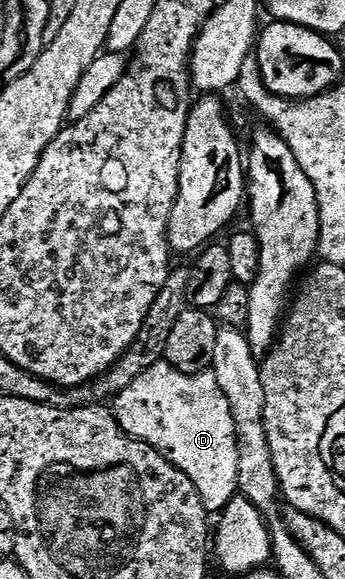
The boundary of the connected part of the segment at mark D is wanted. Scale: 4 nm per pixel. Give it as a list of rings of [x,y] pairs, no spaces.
[[[163,362],[150,366],[114,397],[114,415],[122,431],[158,450],[194,482],[209,513],[220,514],[238,495],[236,423],[230,402],[211,370],[191,376]]]

